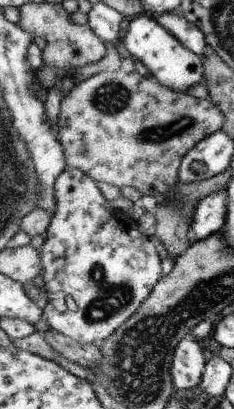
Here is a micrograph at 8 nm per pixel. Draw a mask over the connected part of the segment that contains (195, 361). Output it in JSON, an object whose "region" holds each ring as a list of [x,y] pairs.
{"region":[[[187,335],[175,350],[174,384],[177,390],[193,389],[202,381],[205,372],[205,356],[201,346]]]}

